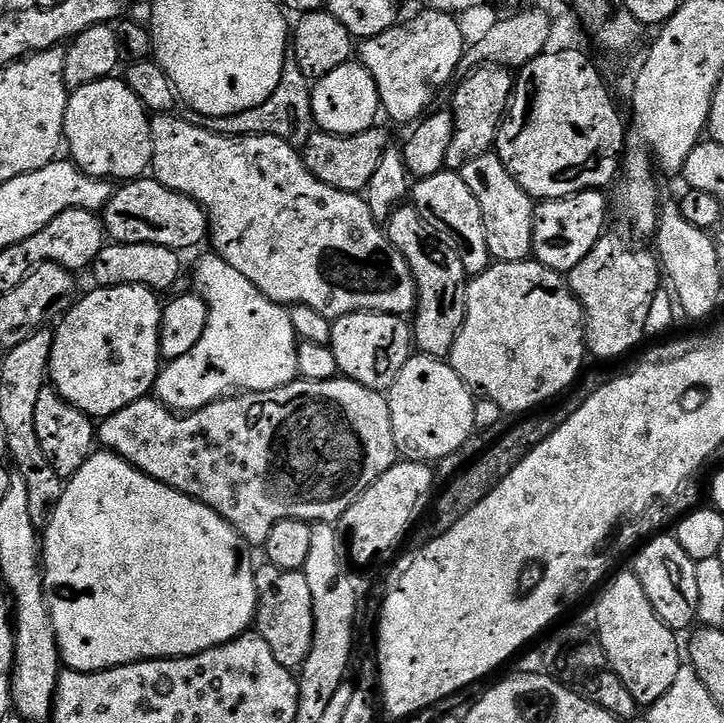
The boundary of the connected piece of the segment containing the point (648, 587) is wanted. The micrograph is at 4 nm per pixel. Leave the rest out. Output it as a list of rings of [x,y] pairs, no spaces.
[[[653,535],[643,545],[645,548],[641,547],[635,553],[635,555],[637,554],[636,561],[630,564],[630,570],[636,575],[638,582],[642,582],[642,590],[646,590],[646,598],[650,598],[650,606],[654,606],[654,614],[658,614],[658,618],[662,618],[662,622],[666,622],[666,626],[673,632],[683,634],[686,631],[685,633],[687,633],[697,623],[698,574],[696,573],[696,561],[690,558],[690,554],[686,554],[686,550],[682,550],[675,535],[660,535]]]

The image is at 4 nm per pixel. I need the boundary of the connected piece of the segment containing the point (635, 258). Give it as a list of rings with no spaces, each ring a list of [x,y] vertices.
[[[605,234],[600,241],[574,266],[574,270],[566,273],[570,290],[578,298],[584,311],[584,342],[589,353],[592,352],[600,360],[616,360],[627,354],[631,348],[640,344],[640,339],[646,336],[646,314],[650,314],[650,302],[654,302],[657,292],[661,291],[662,265],[651,251],[635,248],[627,244],[620,236]]]

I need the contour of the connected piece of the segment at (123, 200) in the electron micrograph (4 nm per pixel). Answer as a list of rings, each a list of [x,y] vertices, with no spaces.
[[[137,178],[121,183],[105,206],[102,219],[107,239],[118,244],[153,244],[183,253],[184,248],[196,248],[203,240],[205,243],[209,239],[208,216],[205,215],[202,206],[186,194],[178,194],[162,186],[154,178]]]

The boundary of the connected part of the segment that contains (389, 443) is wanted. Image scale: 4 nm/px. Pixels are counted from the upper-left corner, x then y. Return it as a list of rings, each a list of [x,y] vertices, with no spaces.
[[[297,378],[291,384],[266,390],[265,392],[242,392],[229,394],[219,400],[202,406],[197,412],[177,414],[166,407],[161,400],[145,398],[130,402],[122,410],[103,417],[98,424],[98,444],[101,449],[114,452],[126,462],[133,464],[140,472],[144,472],[150,478],[210,506],[226,522],[234,526],[234,530],[244,539],[245,545],[263,546],[266,538],[270,538],[270,530],[278,526],[283,520],[306,520],[309,522],[339,522],[342,514],[350,510],[350,506],[367,488],[386,470],[390,470],[398,462],[396,443],[394,442],[394,426],[390,422],[390,406],[388,397],[384,392],[376,392],[372,388],[362,386],[358,382],[347,378],[335,380],[306,380]]]

